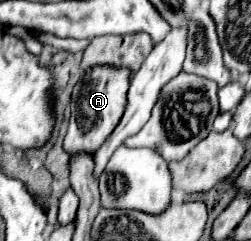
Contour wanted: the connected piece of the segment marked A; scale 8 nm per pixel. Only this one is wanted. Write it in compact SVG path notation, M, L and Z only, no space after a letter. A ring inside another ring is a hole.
M94 67L92 71L86 71L82 75L82 81L72 91L72 101L70 101L72 117L70 117L68 135L64 139L64 151L70 157L80 155L80 153L94 157L94 153L100 149L100 145L110 137L110 133L120 123L120 117L124 115L128 83L130 83L128 69Z

